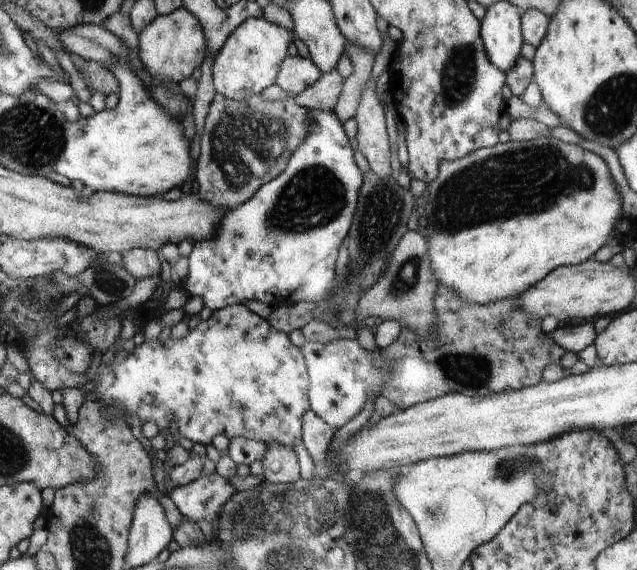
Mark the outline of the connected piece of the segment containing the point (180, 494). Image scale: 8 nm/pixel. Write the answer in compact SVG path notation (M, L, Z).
M215 471L200 476L184 487L175 487L168 496L183 517L196 522L204 519L215 525L220 509L236 492L232 483Z

